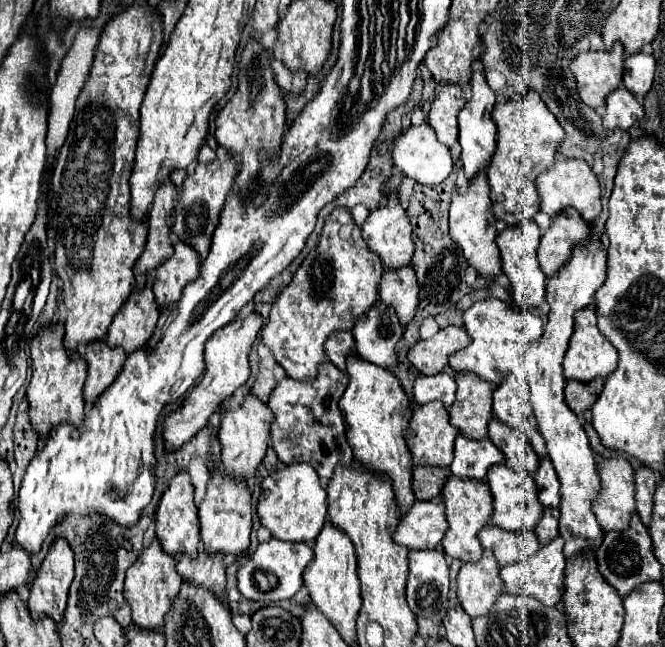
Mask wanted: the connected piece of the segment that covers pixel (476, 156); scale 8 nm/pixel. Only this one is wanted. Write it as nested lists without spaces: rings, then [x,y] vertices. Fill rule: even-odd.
[[[483,71],[473,73],[473,77],[469,81],[469,89],[471,89],[471,97],[467,99],[467,103],[459,111],[459,143],[463,147],[461,161],[463,161],[463,167],[465,167],[467,179],[471,179],[479,169],[485,169],[489,165],[491,155],[493,155],[495,145],[497,145],[497,127],[491,121],[491,111],[493,111],[493,105],[495,105],[495,93],[487,85],[487,79],[485,79]]]

